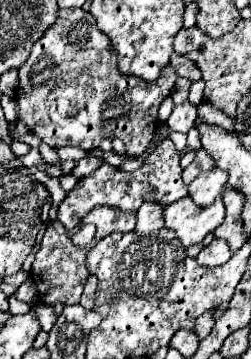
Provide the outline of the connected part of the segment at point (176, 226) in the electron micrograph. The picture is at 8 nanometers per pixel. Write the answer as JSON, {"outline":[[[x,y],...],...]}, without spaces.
{"outline":[[[183,197],[163,211],[163,221],[167,229],[173,229],[177,233],[177,239],[181,245],[191,247],[195,243],[201,243],[207,233],[211,233],[225,217],[225,205],[221,197],[215,199],[213,205],[201,209],[197,207],[191,197]]]}

